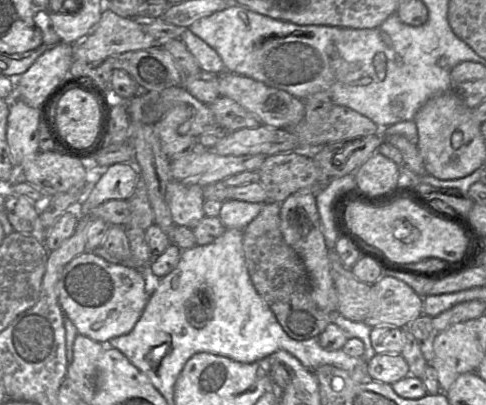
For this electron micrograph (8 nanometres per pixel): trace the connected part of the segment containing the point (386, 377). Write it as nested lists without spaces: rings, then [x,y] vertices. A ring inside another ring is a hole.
[[[375,354],[367,362],[367,371],[374,381],[390,385],[410,375],[409,366],[401,354]]]

